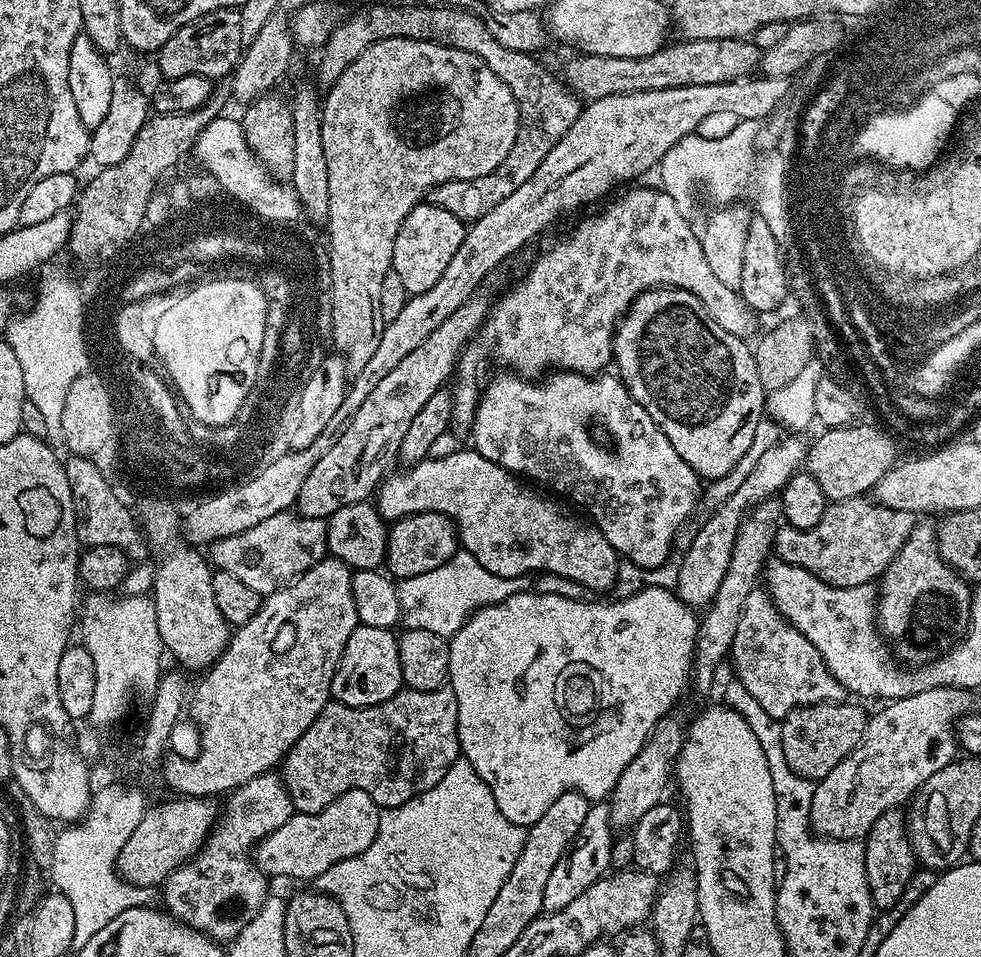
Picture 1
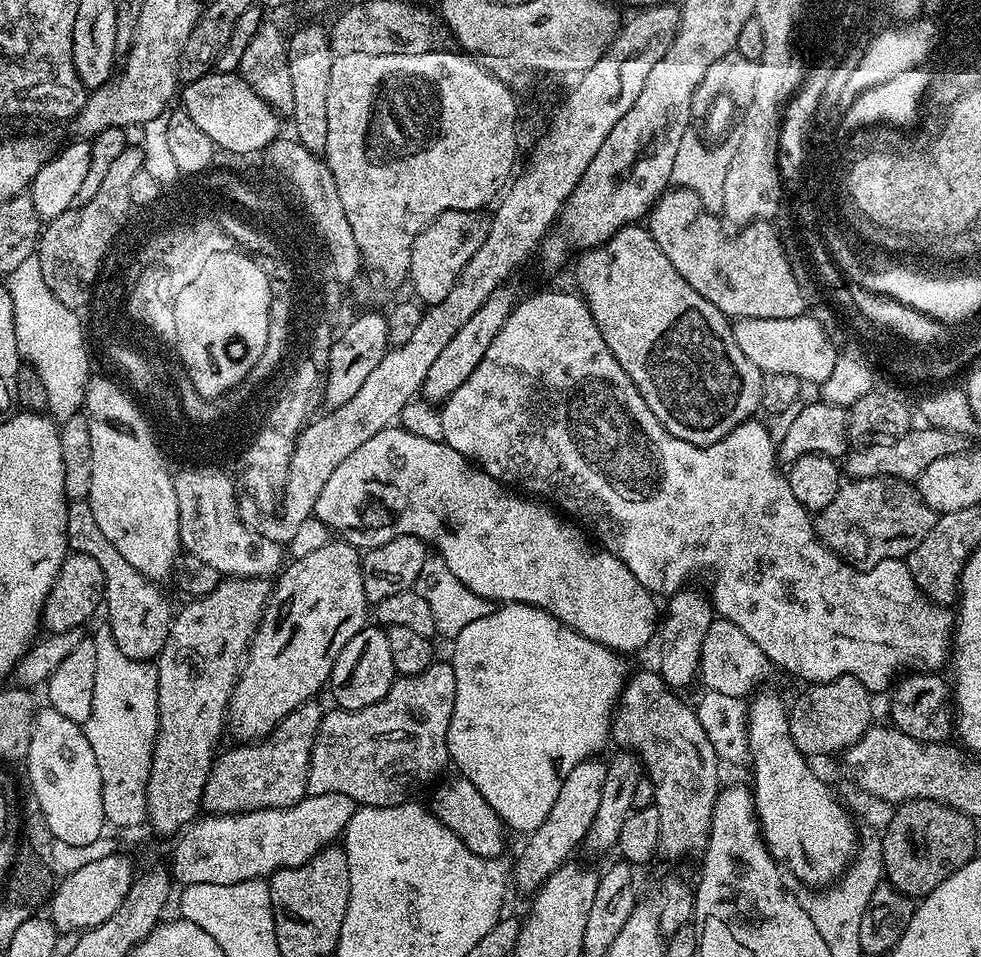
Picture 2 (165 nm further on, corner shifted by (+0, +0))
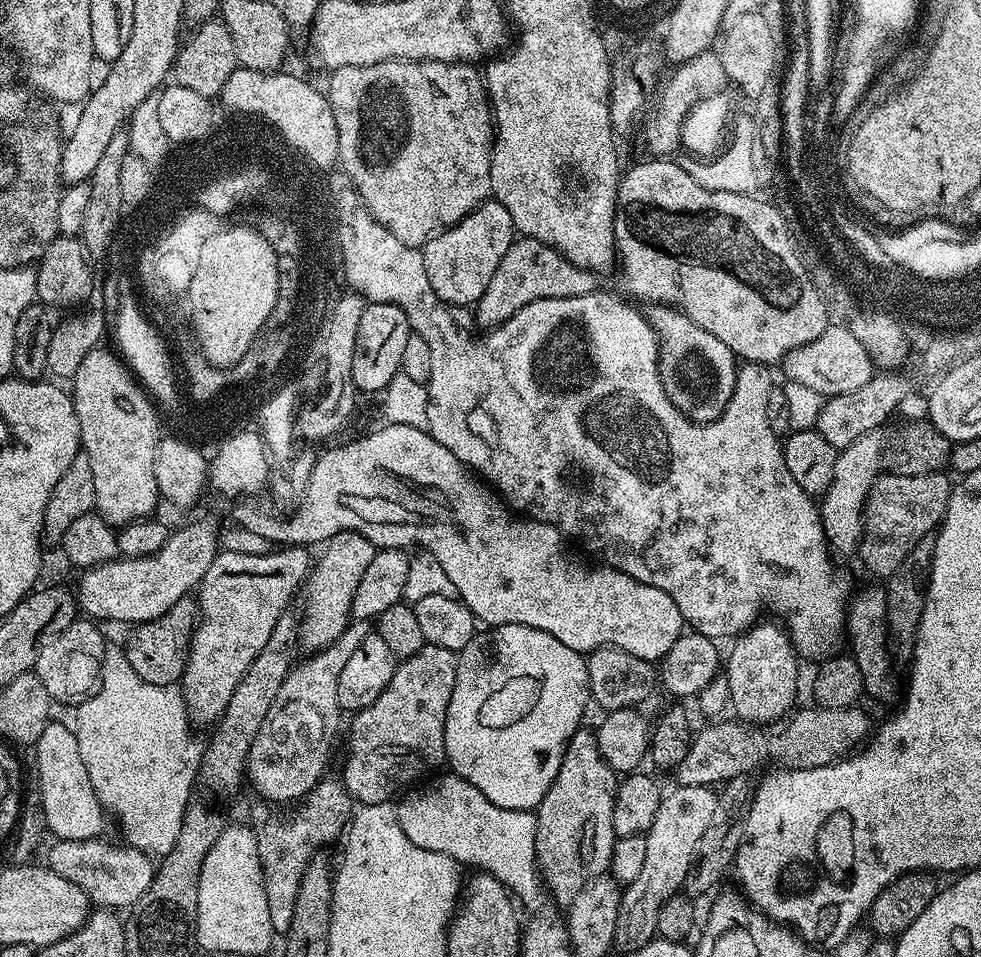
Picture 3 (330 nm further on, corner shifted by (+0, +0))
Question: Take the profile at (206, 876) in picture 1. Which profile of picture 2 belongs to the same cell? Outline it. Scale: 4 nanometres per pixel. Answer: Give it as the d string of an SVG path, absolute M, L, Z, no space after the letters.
M309 702L298 706L278 726L262 740L244 742L239 746L232 746L229 752L221 751L212 763L210 774L206 778L204 787L203 811L208 814L235 814L237 812L253 812L267 808L289 808L308 795L308 775L310 774L310 754L318 734L318 726L322 708L316 702Z

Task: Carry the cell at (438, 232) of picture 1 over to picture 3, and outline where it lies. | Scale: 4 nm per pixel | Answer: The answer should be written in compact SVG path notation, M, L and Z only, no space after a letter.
M494 198L485 200L471 214L462 217L453 228L439 232L422 249L426 275L430 278L430 286L434 286L434 294L451 304L475 306L482 294L486 294L486 286L490 286L490 278L494 278L498 262L502 262L506 250L510 250L516 235L510 210L506 210L506 206Z

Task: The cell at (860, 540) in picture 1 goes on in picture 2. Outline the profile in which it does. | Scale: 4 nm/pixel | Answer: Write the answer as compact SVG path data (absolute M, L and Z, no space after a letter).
M875 476L865 480L849 479L841 483L834 502L830 502L830 506L826 506L826 510L819 513L818 535L830 551L854 558L861 569L867 570L883 560L899 560L907 557L908 553L914 550L914 546L918 546L918 542L922 542L926 534L930 534L937 515L938 513L930 506L926 506L926 502L909 481L900 480L897 476Z

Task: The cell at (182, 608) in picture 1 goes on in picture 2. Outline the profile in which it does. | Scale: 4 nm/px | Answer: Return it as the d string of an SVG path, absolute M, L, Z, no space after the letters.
M98 376L89 379L82 409L90 426L92 455L90 494L87 502L94 514L94 522L98 522L102 534L110 538L114 550L118 550L118 554L122 554L122 558L126 558L126 562L130 562L130 566L134 566L134 570L141 572L146 579L164 582L171 572L173 575L182 556L178 526L178 494L174 494L174 487L168 483L168 476L161 467L160 456L157 455L156 448L153 448L152 440L149 440L144 421L137 416L132 404L120 395L121 385L117 381Z

